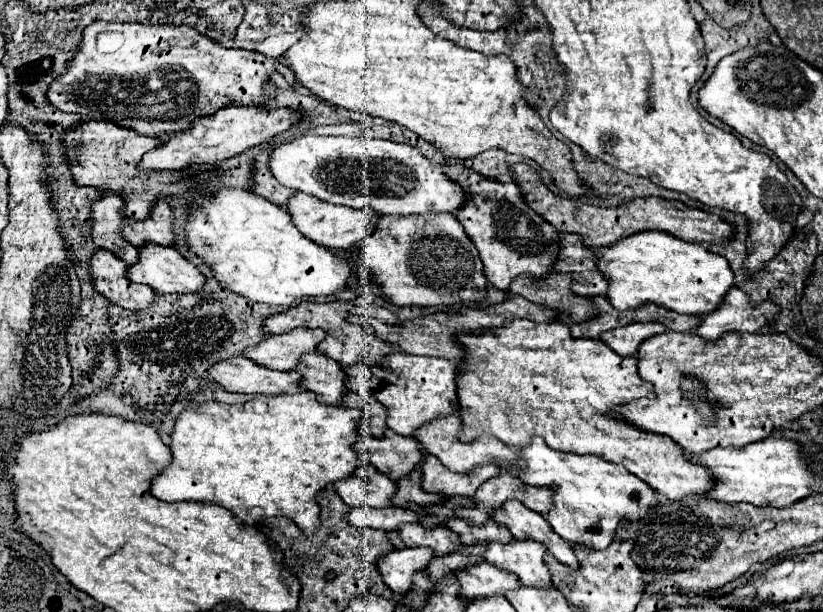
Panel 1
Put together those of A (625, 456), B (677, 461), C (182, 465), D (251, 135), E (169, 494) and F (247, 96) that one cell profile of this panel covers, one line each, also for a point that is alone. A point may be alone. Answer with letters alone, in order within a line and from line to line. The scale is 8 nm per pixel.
A B
C E
D
F

